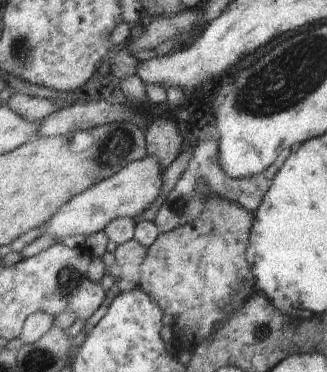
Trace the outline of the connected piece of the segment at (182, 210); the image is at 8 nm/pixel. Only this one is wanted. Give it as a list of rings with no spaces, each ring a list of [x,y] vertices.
[[[214,137],[212,140],[198,141],[198,144],[193,148],[193,157],[189,162],[188,168],[180,176],[175,187],[168,192],[166,201],[160,204],[160,208],[156,212],[156,218],[154,218],[154,224],[156,224],[156,228],[158,228],[160,233],[180,228],[180,226],[188,224],[190,220],[198,218],[200,212],[204,210],[206,200],[212,198],[212,196],[218,196],[218,198],[224,198],[224,200],[230,200],[230,202],[238,202],[240,206],[244,206],[246,210],[250,210],[252,214],[255,214],[256,209],[262,202],[262,198],[264,198],[264,194],[270,188],[272,176],[275,175],[274,172],[276,172],[276,166],[272,168],[270,178],[266,176],[266,171],[250,176],[250,178],[232,178],[220,166],[220,144],[218,144],[218,138]]]

